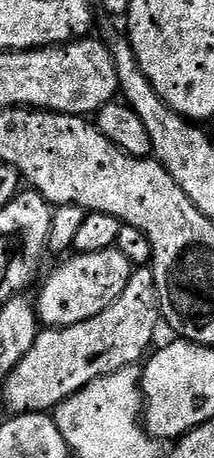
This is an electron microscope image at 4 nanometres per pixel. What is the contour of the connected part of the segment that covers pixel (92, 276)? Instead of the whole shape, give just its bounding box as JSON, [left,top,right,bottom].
[38,248,134,328]

